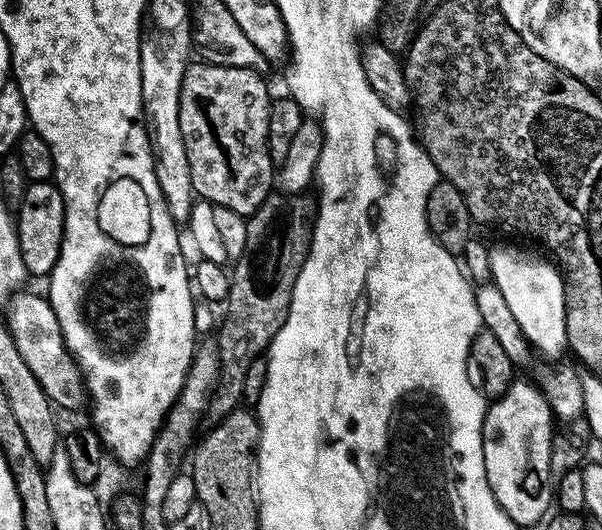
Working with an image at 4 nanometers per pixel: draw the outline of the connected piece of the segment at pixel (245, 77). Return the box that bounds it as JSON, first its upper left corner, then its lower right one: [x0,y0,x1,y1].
[178,61,274,216]

